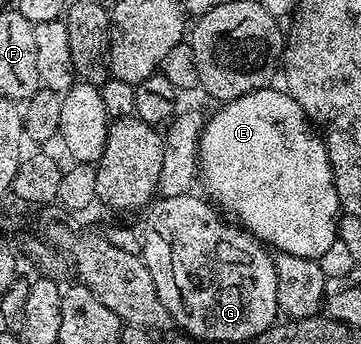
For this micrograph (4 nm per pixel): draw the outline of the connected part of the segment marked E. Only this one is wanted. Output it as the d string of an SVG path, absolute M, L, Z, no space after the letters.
M267 86L255 92L244 94L235 100L225 101L225 103L219 107L222 109L220 109L211 120L209 117L209 119L203 123L202 137L198 139L200 184L206 187L207 193L205 192L205 195L209 197L227 217L237 221L255 240L261 242L263 245L269 246L274 252L287 252L288 254L296 254L300 258L319 261L325 251L338 240L340 205L338 195L336 194L334 171L330 165L330 159L328 158L326 141L316 131L315 125L310 123L309 118L304 114L304 110L300 106L300 102L296 102L296 98L292 98L289 92L283 90L281 87L278 87L279 89L274 87L275 86Z

